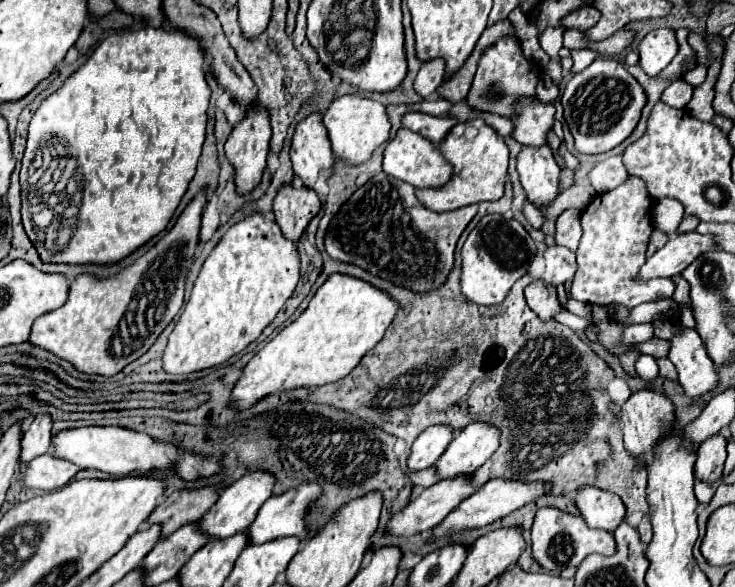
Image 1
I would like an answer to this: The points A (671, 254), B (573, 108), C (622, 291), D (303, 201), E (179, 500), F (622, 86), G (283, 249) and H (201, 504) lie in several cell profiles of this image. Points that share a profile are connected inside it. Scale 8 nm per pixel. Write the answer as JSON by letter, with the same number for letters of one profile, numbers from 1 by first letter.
{"A":1,"B":2,"C":3,"D":4,"E":5,"F":2,"G":6,"H":5}

